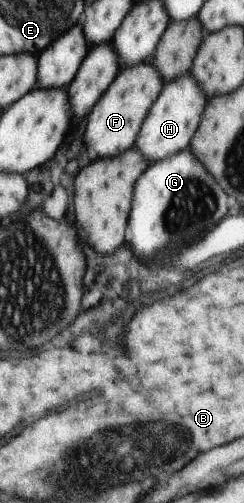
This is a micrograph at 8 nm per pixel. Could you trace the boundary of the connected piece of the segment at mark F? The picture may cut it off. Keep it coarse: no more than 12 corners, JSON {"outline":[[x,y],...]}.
{"outline":[[150,62],[120,68],[88,116],[84,146],[132,148],[164,86]]}

